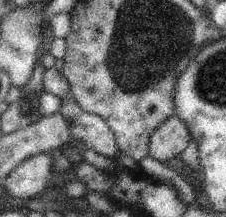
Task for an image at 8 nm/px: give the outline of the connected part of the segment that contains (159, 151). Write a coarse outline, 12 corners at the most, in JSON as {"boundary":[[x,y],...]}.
{"boundary":[[171,114],[151,134],[148,154],[164,163],[190,143],[188,127]]}

